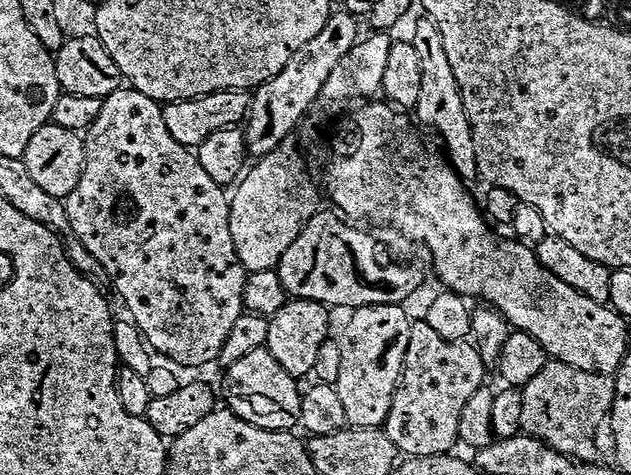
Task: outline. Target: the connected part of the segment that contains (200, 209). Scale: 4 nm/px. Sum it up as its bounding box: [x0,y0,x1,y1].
[65,85,247,367]

